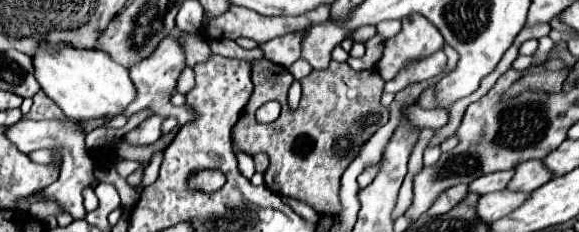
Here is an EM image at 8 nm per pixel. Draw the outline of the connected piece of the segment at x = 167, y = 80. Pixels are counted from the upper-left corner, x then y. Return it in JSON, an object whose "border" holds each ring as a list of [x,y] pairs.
{"border":[[[172,33],[172,35],[168,35],[168,37],[164,37],[164,39],[160,41],[160,45],[156,47],[156,51],[154,51],[148,59],[144,59],[144,61],[140,61],[138,65],[132,67],[132,81],[134,81],[134,85],[136,85],[138,97],[136,97],[136,101],[134,101],[130,107],[126,107],[124,115],[130,117],[130,115],[138,113],[140,109],[148,109],[148,107],[150,107],[154,115],[160,115],[160,117],[164,117],[164,119],[174,117],[174,119],[178,119],[180,125],[194,120],[197,114],[187,104],[174,106],[170,103],[170,97],[172,97],[172,93],[174,93],[178,75],[182,73],[184,67],[186,67],[184,41],[182,41],[182,37],[178,37],[178,35]]]}

